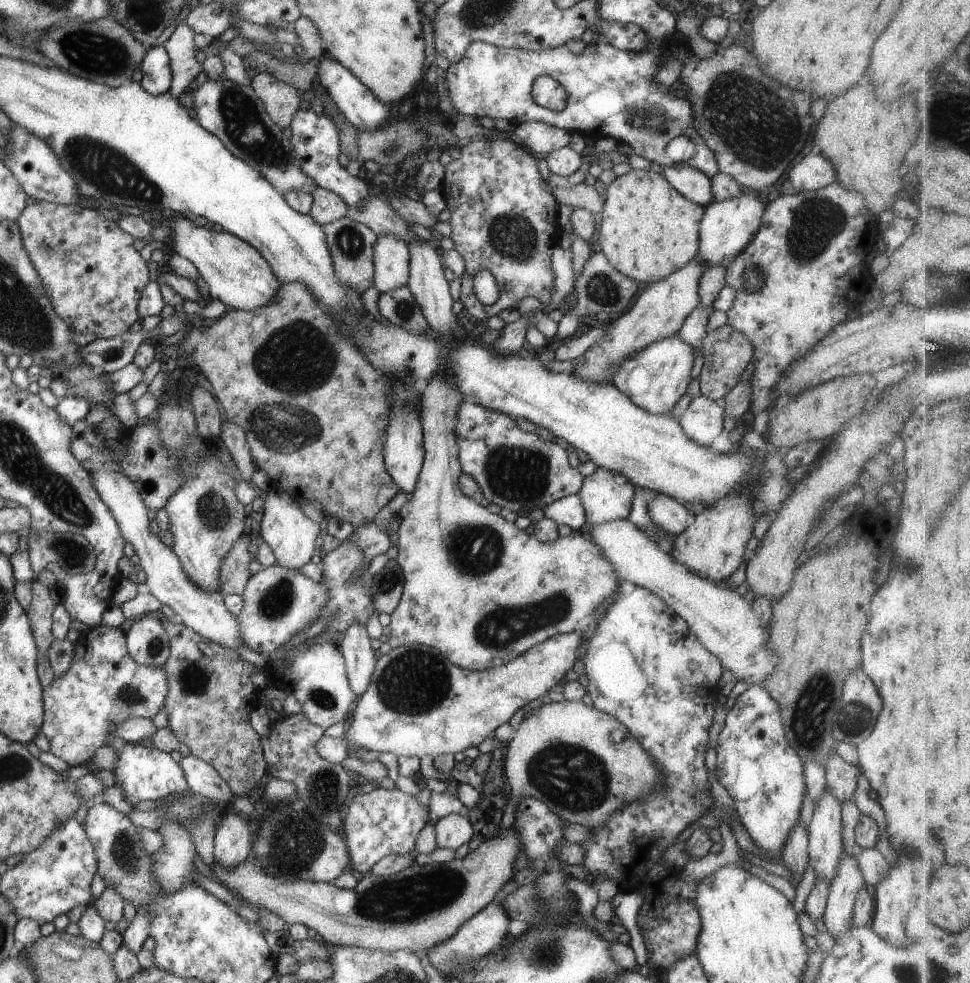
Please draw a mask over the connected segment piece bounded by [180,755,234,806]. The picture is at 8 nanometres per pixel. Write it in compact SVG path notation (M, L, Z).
M194 755L184 757L180 764L192 794L225 806L232 802L234 794L231 786L218 774L215 766Z

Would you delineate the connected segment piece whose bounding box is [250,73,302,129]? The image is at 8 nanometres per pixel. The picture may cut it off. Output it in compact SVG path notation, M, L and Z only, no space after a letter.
M258 73L250 85L265 104L270 118L281 129L290 126L301 108L300 93L292 85L280 82L275 76L266 73Z

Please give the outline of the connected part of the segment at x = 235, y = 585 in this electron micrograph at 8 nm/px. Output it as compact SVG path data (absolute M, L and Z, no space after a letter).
M243 534L221 562L220 584L223 595L243 595L250 573L252 554L248 551L250 539Z

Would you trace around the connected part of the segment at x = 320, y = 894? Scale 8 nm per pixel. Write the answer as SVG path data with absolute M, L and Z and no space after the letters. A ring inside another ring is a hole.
M510 827L494 838L485 840L474 850L468 851L466 856L452 859L445 863L431 863L412 866L400 871L398 874L379 877L368 873L358 884L351 889L341 889L332 883L323 883L308 879L282 880L265 873L259 862L250 857L244 859L239 865L225 867L216 864L211 868L214 878L230 891L240 894L254 907L266 908L274 914L281 916L291 926L294 923L313 928L318 932L319 939L329 946L344 945L347 947L362 947L378 949L380 951L399 951L406 949L413 953L425 955L433 946L452 938L453 934L472 915L480 912L490 902L496 900L500 889L515 876L514 862L523 850L523 842L519 832Z

